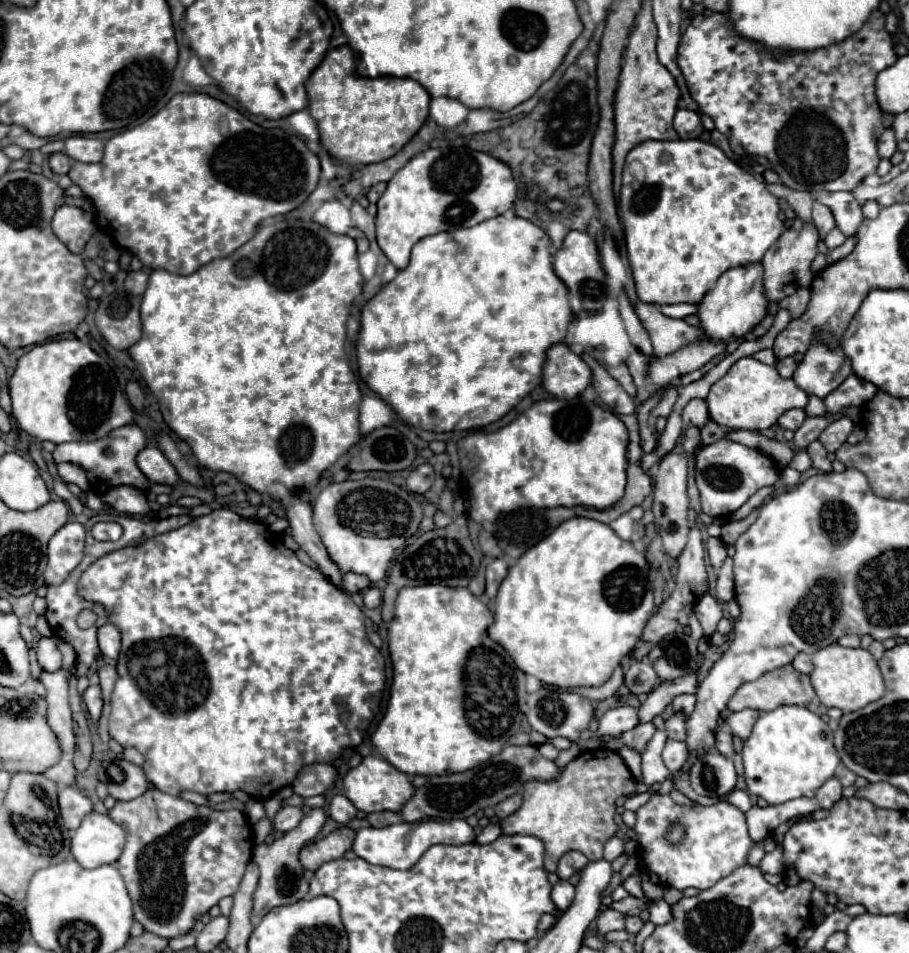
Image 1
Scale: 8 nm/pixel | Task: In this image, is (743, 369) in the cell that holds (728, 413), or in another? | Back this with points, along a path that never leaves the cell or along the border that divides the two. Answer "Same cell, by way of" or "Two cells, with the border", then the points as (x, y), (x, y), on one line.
Same cell, by way of (736, 380)

